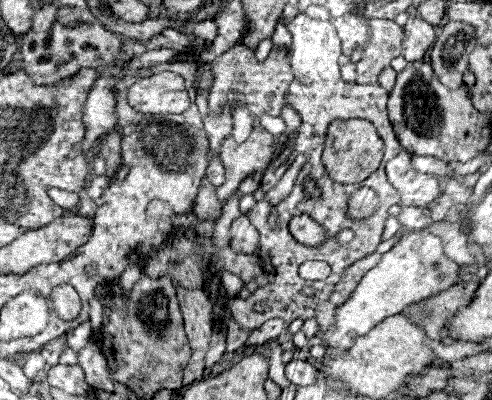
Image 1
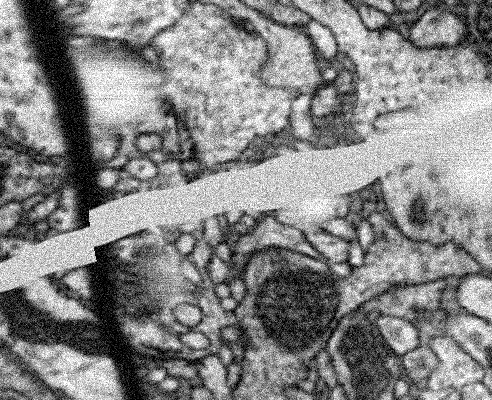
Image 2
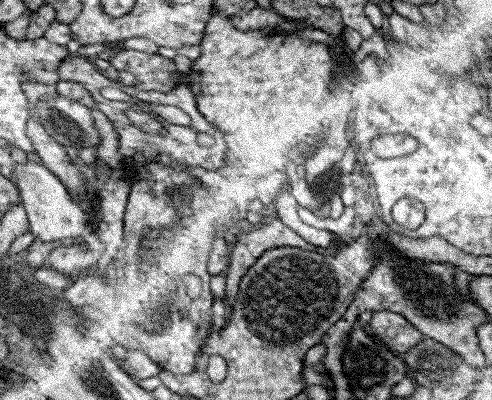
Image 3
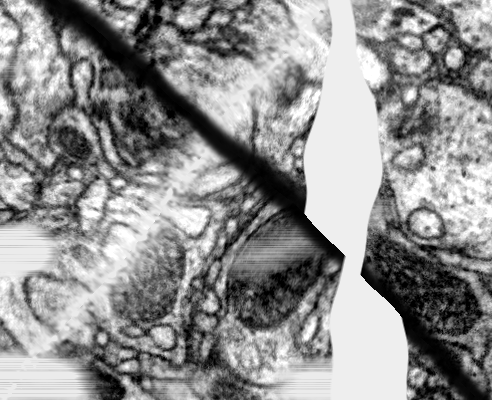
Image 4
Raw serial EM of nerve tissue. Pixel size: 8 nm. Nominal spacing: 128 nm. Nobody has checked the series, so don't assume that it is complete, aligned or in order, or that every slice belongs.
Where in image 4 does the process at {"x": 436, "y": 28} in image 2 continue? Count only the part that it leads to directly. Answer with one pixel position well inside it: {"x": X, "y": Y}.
{"x": 490, "y": 78}

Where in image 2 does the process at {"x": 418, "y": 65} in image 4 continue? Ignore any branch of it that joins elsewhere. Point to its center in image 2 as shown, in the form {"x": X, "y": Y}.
{"x": 370, "y": 19}

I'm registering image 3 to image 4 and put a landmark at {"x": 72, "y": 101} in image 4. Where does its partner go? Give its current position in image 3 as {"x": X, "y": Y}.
{"x": 76, "y": 109}

